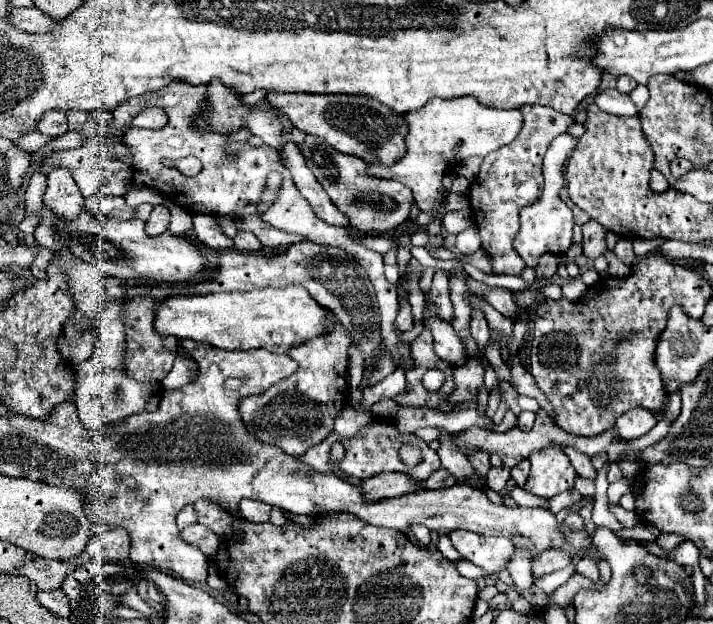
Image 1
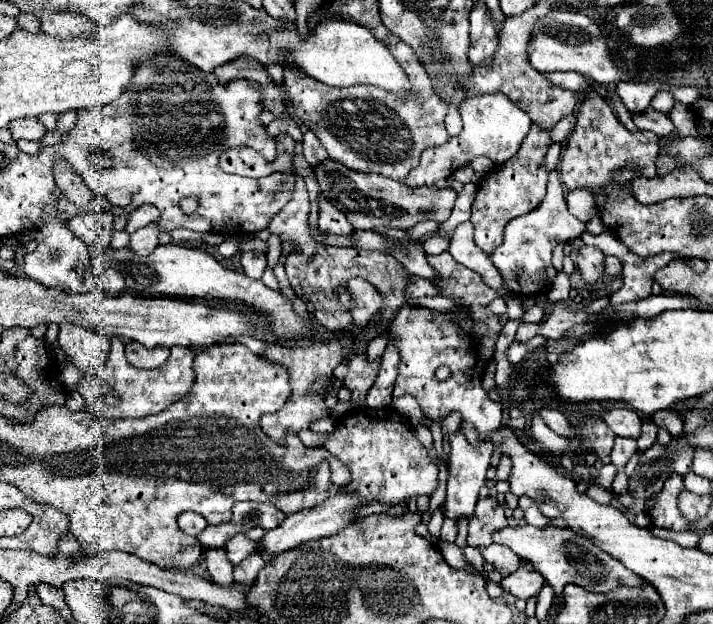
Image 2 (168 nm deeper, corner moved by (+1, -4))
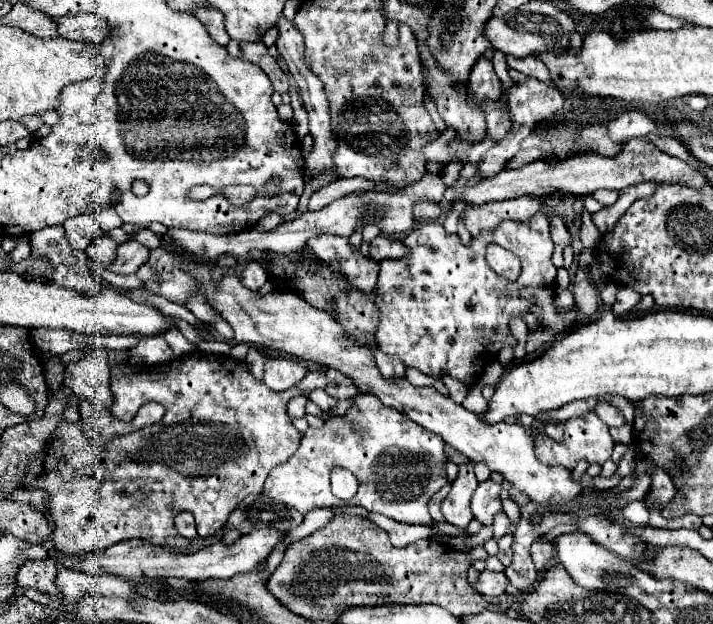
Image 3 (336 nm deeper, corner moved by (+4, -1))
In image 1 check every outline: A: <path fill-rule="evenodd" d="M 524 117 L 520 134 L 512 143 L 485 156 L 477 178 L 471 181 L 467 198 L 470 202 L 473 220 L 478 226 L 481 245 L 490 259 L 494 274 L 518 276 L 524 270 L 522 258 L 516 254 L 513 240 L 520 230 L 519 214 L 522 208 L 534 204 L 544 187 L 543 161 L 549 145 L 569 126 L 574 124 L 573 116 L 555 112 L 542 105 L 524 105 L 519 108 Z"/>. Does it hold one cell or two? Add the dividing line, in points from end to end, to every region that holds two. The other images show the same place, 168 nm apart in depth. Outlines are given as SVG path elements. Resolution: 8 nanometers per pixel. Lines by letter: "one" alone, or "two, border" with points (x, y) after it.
A: one

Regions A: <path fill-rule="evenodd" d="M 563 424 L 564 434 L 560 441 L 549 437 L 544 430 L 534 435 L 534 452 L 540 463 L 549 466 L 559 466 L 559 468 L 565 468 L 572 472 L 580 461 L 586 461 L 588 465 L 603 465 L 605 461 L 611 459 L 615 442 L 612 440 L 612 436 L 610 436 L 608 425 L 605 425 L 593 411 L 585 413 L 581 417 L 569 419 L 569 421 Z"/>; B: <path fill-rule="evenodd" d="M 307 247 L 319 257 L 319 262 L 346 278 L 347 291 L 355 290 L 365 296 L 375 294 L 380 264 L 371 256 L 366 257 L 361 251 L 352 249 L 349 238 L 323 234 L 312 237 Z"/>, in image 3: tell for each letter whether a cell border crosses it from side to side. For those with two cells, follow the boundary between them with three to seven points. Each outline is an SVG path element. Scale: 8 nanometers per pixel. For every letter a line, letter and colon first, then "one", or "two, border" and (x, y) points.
A: one
B: one

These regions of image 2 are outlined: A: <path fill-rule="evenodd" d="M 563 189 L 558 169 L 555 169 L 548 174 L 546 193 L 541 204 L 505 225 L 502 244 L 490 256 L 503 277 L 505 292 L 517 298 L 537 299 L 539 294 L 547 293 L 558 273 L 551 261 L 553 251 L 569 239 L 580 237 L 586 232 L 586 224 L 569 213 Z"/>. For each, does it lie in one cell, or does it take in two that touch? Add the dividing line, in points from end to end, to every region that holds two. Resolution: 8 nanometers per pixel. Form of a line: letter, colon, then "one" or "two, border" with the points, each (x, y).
A: one

